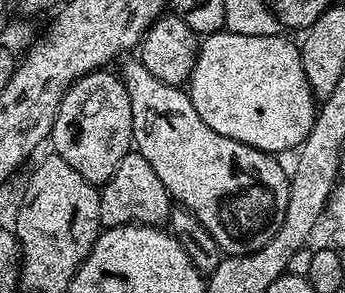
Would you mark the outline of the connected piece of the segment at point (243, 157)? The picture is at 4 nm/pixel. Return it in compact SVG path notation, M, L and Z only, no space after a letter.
M130 59L134 60L127 62L126 69L121 69L120 75L126 81L132 102L132 144L138 155L150 163L152 170L156 170L156 178L164 182L171 201L194 213L226 256L247 256L268 246L288 206L290 176L287 169L285 172L274 161L277 159L271 153L262 152L251 144L236 142L236 138L224 138L224 134L216 134L216 130L212 130L212 126L205 124L200 114L196 114L196 106L192 106L189 91L176 84L160 82L160 78L156 78L142 65L141 59Z

